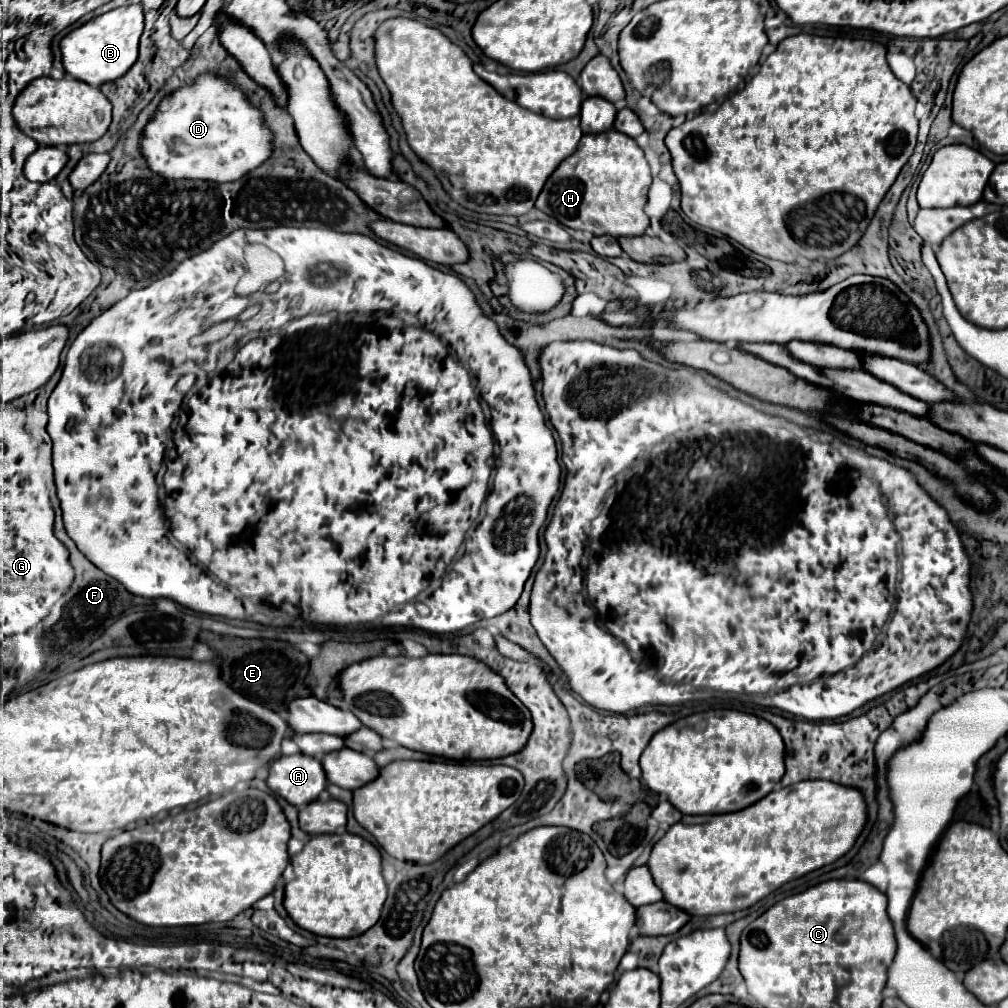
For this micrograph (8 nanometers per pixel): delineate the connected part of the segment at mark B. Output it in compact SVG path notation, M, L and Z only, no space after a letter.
M141 4L119 6L101 16L95 16L83 26L71 30L61 40L65 72L93 86L101 86L103 82L117 80L135 64L139 56L141 34L143 34L143 6Z

